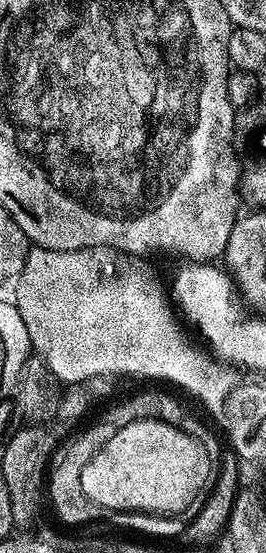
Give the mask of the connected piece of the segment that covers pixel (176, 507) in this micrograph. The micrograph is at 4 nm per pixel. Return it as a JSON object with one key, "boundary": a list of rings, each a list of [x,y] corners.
{"boundary":[[[136,421],[116,430],[111,440],[83,467],[83,491],[101,508],[142,510],[146,513],[177,515],[202,496],[204,483],[211,477],[207,451],[195,437],[162,421]]]}

